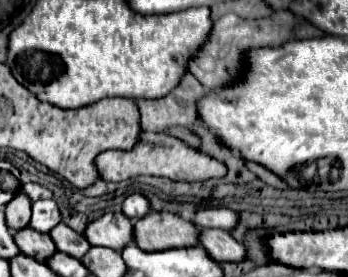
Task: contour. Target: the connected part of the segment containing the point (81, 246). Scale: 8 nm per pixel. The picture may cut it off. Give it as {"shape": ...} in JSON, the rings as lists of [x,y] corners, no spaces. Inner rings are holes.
{"shape":[[[59,224],[55,226],[55,230],[49,232],[51,238],[55,240],[55,246],[59,252],[65,252],[73,258],[83,258],[85,252],[91,248],[91,244],[87,242],[87,238],[75,230],[71,230],[69,226],[65,224]]]}

